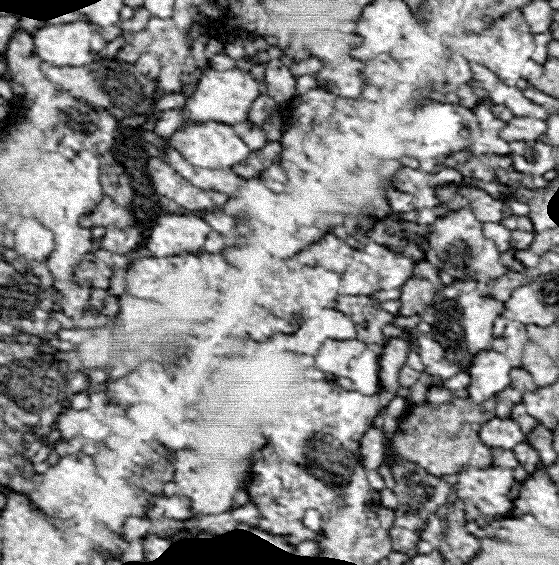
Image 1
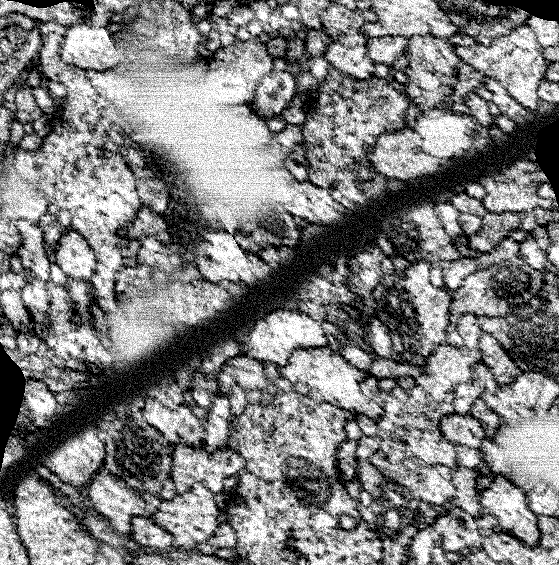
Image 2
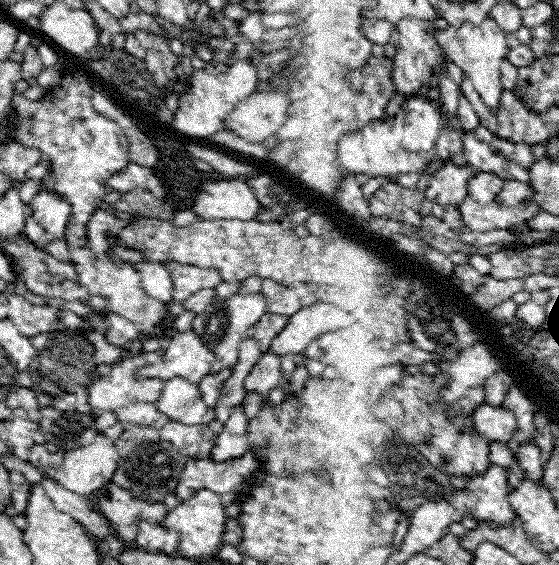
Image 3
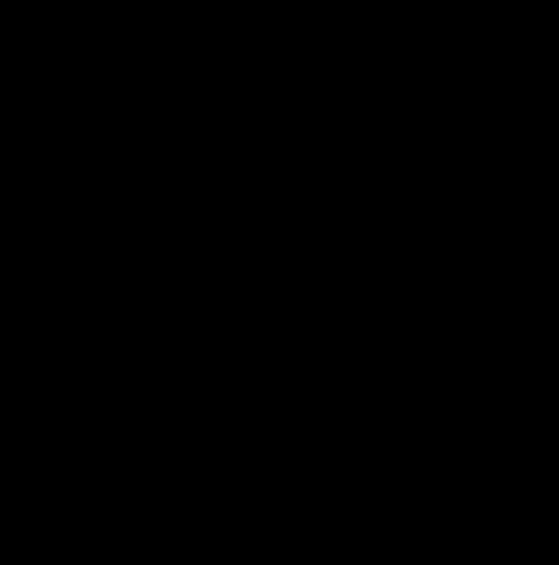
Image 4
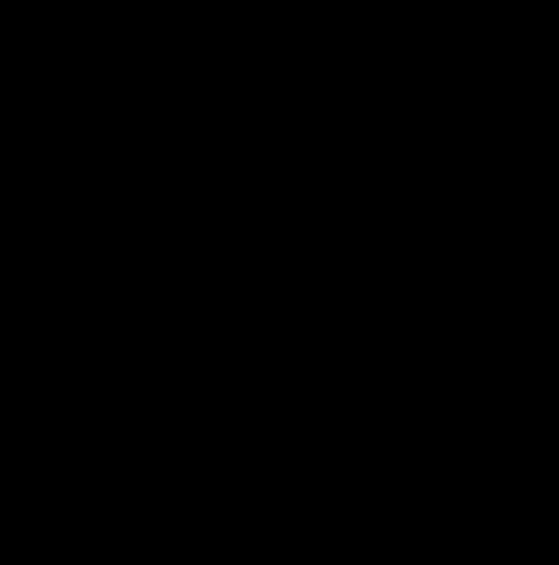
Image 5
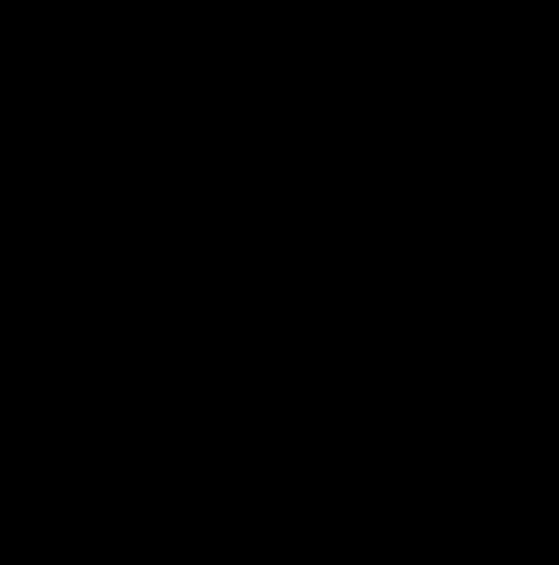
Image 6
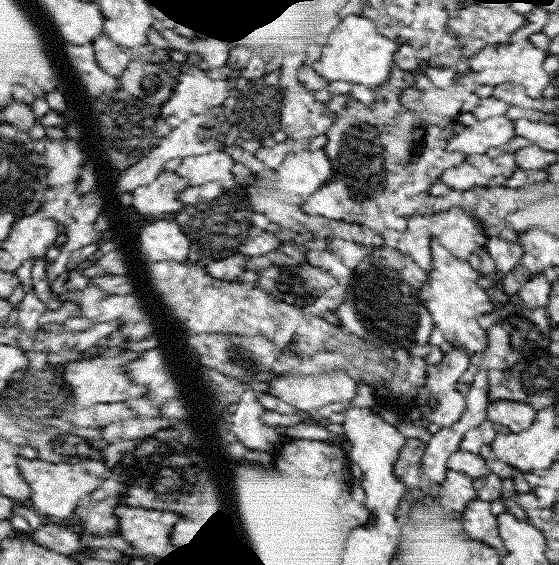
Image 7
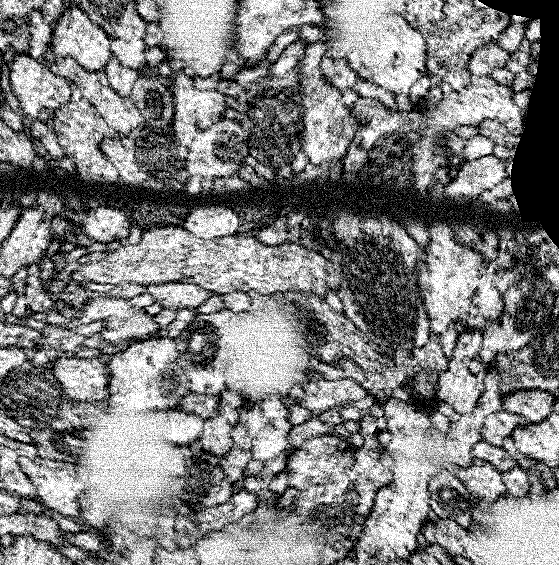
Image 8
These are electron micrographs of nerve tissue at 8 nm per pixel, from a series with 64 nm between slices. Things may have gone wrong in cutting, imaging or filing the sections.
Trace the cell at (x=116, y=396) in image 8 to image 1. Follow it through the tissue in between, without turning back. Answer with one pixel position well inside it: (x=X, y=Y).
(x=150, y=384)

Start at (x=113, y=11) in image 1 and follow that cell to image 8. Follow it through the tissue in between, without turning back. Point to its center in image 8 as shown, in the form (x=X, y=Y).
(x=74, y=33)

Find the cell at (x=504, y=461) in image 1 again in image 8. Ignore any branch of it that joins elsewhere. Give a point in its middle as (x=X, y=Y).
(x=518, y=485)

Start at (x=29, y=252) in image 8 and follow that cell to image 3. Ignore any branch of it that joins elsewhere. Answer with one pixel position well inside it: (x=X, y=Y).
(x=12, y=165)

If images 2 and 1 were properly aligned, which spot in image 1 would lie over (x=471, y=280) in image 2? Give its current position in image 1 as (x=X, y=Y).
(x=516, y=294)

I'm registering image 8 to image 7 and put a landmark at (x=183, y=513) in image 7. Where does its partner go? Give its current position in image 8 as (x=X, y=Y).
(x=159, y=537)

